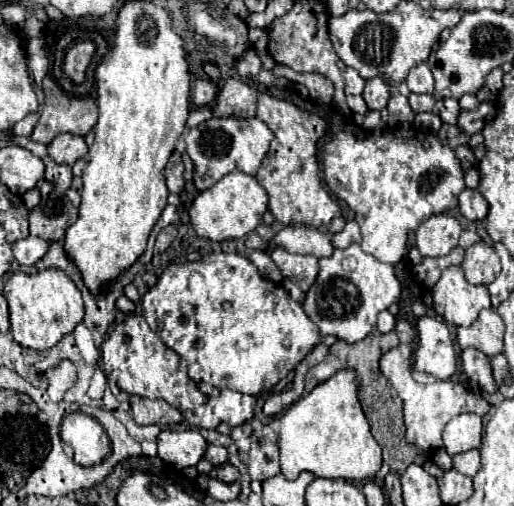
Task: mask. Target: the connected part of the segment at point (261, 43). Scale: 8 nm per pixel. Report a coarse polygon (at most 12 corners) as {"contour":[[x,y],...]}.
{"contour":[[251,28],[249,42],[257,52],[267,50],[267,30]]}

